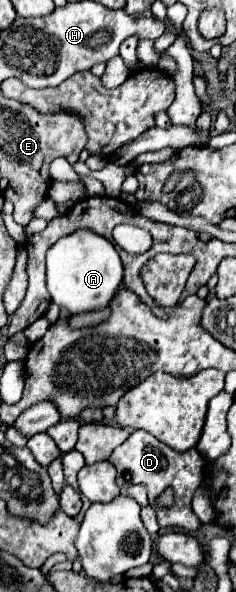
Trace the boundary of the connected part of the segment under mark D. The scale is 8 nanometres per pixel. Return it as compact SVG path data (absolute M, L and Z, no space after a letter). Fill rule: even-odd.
M134 431L120 447L116 447L112 451L108 461L118 469L116 483L120 487L124 487L124 485L144 485L146 487L148 503L156 511L156 519L162 529L180 527L188 533L194 533L202 527L200 519L194 515L194 511L190 507L196 487L200 487L200 483L204 479L204 465L206 465L206 459L196 449L174 451L168 445L164 445L162 441L158 441L154 435L150 435L146 431ZM166 489L172 489L172 493L174 493L172 507L160 507L156 503L160 493Z

